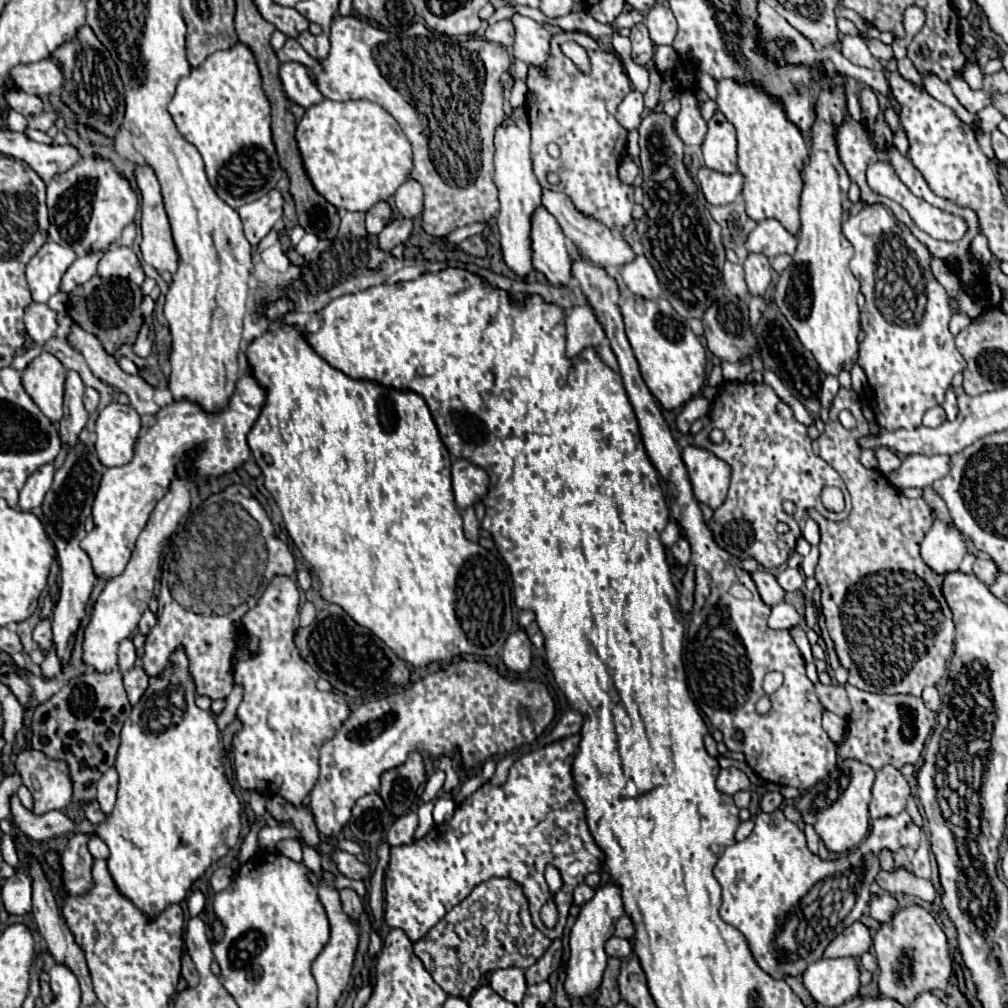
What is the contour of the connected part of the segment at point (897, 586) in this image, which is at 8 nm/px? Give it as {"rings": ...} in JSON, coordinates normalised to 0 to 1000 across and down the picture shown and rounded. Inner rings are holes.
{"rings":[[[833,386],[823,404],[823,416],[819,420],[817,430],[808,438],[808,445],[812,441],[812,451],[823,459],[833,473],[837,475],[843,491],[845,491],[845,509],[839,517],[817,517],[815,511],[810,511],[804,505],[804,513],[813,521],[815,537],[813,537],[813,557],[810,561],[808,574],[815,584],[813,606],[819,614],[821,628],[827,636],[829,650],[835,662],[841,664],[843,672],[841,678],[863,688],[903,688],[913,689],[917,682],[929,680],[937,670],[938,658],[944,652],[944,636],[946,636],[946,618],[942,602],[935,590],[933,576],[913,555],[911,543],[919,527],[923,527],[925,507],[917,499],[917,495],[901,495],[891,489],[881,475],[869,467],[859,465],[853,459],[853,443],[851,434],[861,430],[861,418],[857,416],[851,396],[847,396],[845,388]],[[841,406],[847,416],[847,426],[837,426],[831,418],[831,410]],[[921,574],[929,574],[929,584],[923,580]]]}

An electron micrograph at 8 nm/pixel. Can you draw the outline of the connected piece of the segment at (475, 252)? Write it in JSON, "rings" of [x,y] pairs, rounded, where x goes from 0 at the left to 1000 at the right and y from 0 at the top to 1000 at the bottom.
{"rings":[[[470,233],[460,237],[456,243],[452,243],[452,247],[468,253],[468,255],[482,255],[482,239],[478,233]]]}

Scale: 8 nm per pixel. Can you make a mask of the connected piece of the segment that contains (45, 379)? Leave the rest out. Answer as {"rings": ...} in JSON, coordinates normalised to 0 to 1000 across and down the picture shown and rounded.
{"rings":[[[46,348],[34,354],[22,370],[24,388],[52,420],[58,420],[62,416],[63,374],[63,362]]]}

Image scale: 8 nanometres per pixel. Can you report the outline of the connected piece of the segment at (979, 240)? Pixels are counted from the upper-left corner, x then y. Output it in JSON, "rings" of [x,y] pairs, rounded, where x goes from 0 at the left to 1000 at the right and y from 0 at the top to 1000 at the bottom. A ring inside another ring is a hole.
{"rings":[[[968,233],[966,239],[964,239],[964,253],[972,259],[972,261],[980,261],[984,257],[984,251],[980,247],[980,241],[978,241],[978,235],[976,233]]]}

